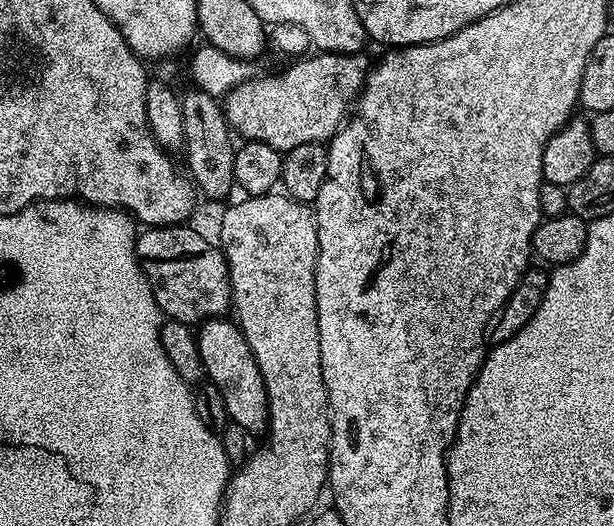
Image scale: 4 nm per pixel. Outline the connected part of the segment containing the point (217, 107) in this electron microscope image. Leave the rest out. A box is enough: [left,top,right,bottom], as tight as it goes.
[182,87,236,201]

